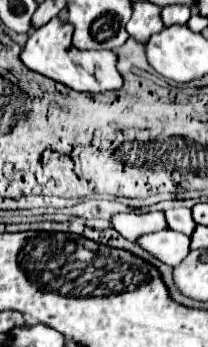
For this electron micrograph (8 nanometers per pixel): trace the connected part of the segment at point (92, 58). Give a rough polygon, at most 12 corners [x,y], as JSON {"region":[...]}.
{"region":[[73,24],[35,30],[21,62],[77,92],[123,86],[117,56],[81,52]]}

